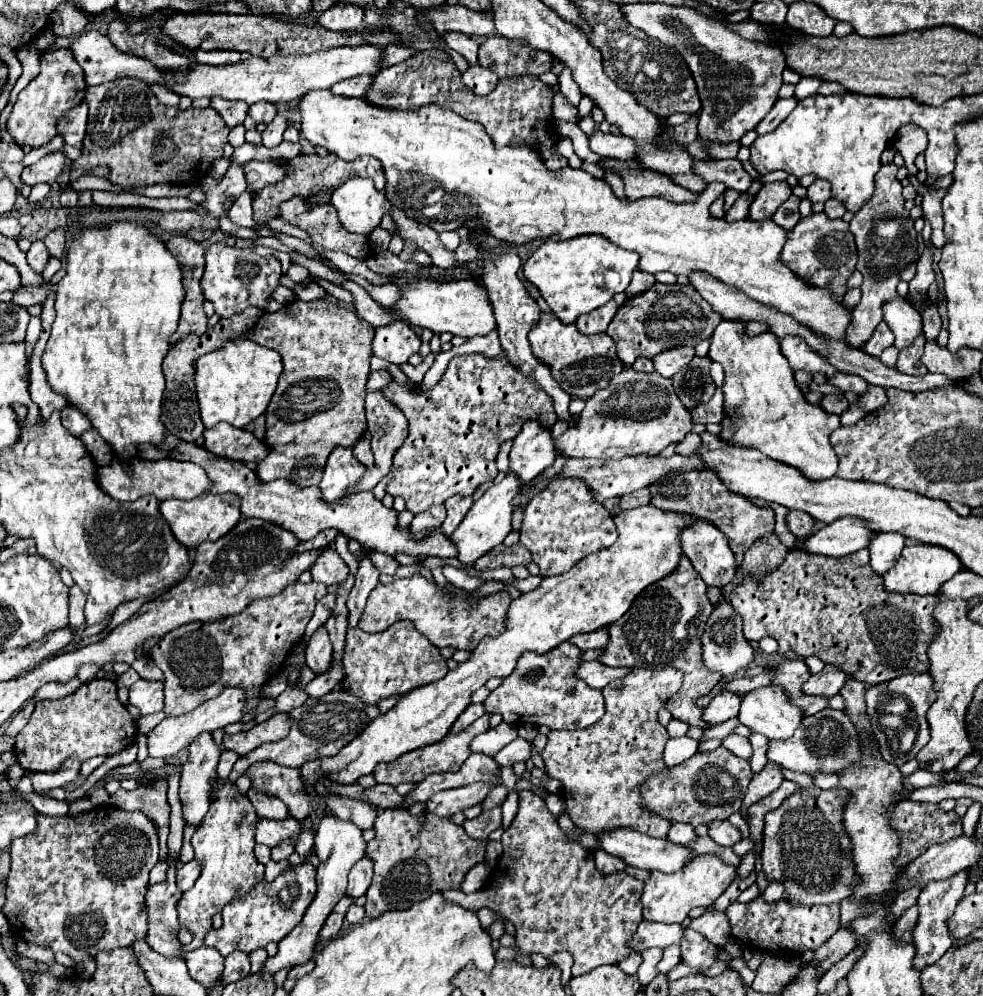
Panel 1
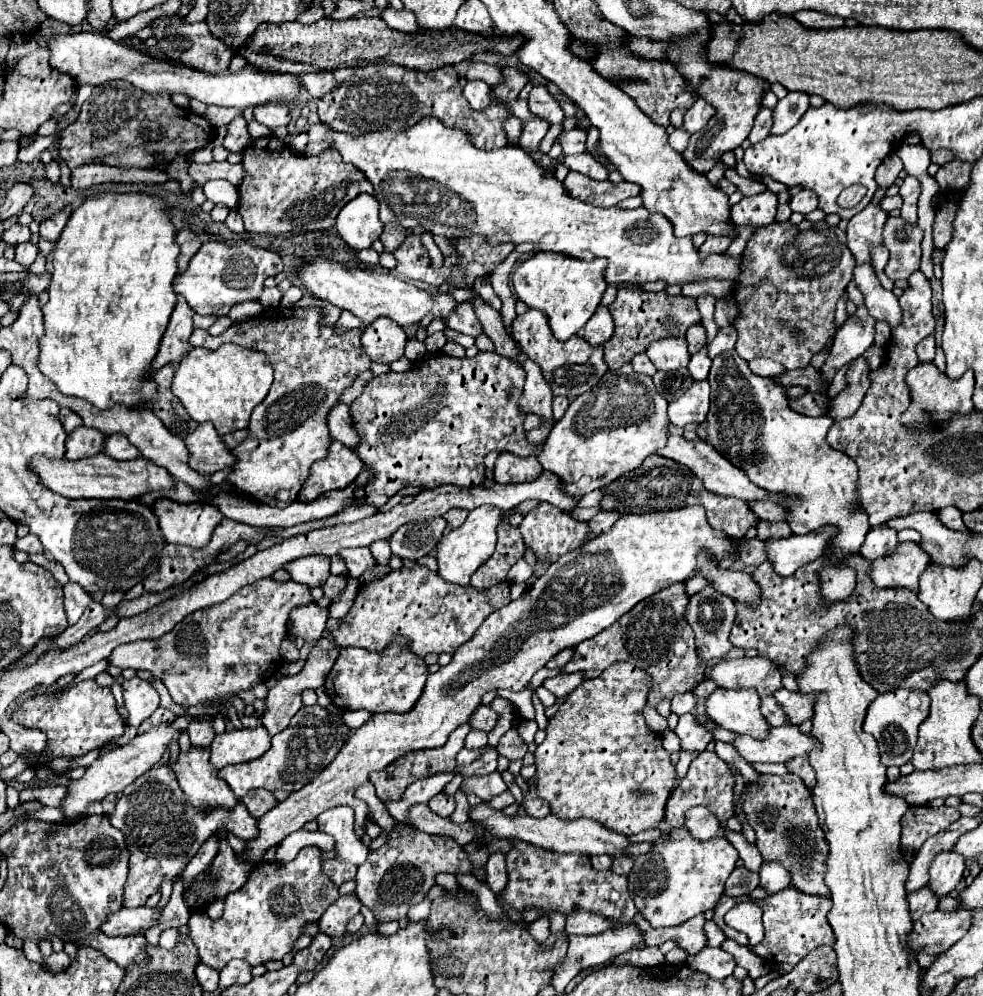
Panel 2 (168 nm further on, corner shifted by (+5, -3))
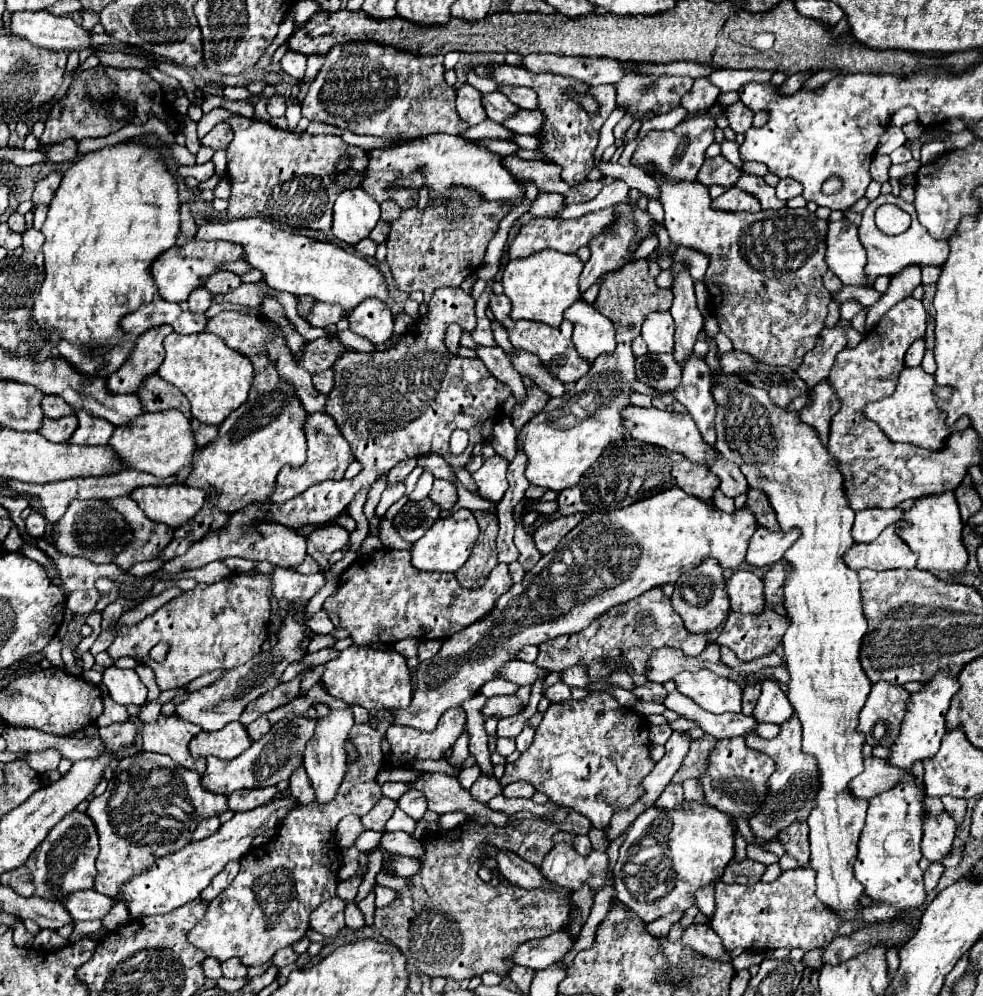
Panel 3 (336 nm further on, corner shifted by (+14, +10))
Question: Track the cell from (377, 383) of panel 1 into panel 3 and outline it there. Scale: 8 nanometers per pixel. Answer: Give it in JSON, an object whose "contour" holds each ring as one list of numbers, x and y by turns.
{"contour":[[328,369,320,375,314,375,312,385,314,385,314,389,318,389,318,393,330,393,334,387,334,371]]}

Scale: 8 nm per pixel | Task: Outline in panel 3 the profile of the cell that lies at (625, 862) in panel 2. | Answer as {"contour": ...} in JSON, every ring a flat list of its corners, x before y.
{"contour":[[590,829,590,841,592,841,592,847,596,849,596,851,606,851,608,849,608,845,604,843,604,831,600,831,600,829]]}

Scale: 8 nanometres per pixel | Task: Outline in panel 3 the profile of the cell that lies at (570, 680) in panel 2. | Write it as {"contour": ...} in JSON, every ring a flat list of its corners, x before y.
{"contour":[[516,659,502,665,502,669,498,669,498,673,496,673,496,677,502,677,516,685,532,685,536,679,540,679,544,675,546,675,546,671,538,669,534,663,522,663]]}

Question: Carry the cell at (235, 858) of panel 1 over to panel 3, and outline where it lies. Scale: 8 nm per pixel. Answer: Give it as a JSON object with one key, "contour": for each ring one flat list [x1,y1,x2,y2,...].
{"contour":[[158,715,156,723,146,723,142,727,142,741,144,751,164,753,172,757,176,763,180,763,186,769,194,769,200,775,206,771,206,761,194,761,188,743,194,735,198,735,202,729,194,723,182,721,178,715]]}

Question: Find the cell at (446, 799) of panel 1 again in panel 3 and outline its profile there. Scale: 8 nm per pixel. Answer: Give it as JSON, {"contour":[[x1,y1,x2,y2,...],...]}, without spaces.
{"contour":[[408,789,396,803,406,815,410,815,416,821,422,819,422,815,426,811,426,797,422,791,416,791,416,789]]}

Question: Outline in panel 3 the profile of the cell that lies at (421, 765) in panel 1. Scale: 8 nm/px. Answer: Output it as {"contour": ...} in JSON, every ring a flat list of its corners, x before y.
{"contour":[[462,707,446,709,438,727,432,733,422,733,410,727,392,725,386,731,386,739,392,745,392,765,410,763,414,759,440,759,462,735,466,725,466,713]]}

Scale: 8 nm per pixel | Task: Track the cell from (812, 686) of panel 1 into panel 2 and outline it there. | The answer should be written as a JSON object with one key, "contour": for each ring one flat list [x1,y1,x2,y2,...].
{"contour":[[781,688,775,692,775,698,787,712,791,724,801,724,811,718,811,698,807,698,807,694,799,694,799,690,791,692,787,688]]}

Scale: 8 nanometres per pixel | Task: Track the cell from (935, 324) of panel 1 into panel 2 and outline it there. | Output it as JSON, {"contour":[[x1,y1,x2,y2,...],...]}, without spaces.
{"contour":[[927,336,917,344,917,356,919,362,931,362,935,358,935,336]]}

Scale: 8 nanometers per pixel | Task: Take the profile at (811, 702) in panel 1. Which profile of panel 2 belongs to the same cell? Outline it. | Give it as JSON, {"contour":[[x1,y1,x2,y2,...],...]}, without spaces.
{"contour":[[773,696,761,698,761,712,765,716,765,720,771,726,781,726,781,724,789,724,789,718,785,714,785,710,777,704,777,700]]}

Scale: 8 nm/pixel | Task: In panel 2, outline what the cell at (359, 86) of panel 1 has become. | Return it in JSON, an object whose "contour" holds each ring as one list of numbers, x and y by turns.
{"contour":[[313,72,301,76,303,88,311,94,311,98,323,98,323,94,329,94,339,86,339,82,333,78,333,72]]}

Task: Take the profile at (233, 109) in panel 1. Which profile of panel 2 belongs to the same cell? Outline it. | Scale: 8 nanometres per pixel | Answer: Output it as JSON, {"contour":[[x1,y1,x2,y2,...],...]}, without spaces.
{"contour":[[237,116,233,122,227,124,227,136,223,140,223,146,231,152,241,152,247,148,249,142,251,136,247,132,247,122,243,120,243,116]]}

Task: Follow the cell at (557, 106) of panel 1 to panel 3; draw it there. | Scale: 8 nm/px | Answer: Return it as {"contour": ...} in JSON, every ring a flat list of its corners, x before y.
{"contour":[[502,85,500,91,506,93,506,97,510,97,510,101,514,101,514,105,520,105,520,109,536,109,536,105,538,105,534,89,530,89,530,87]]}

